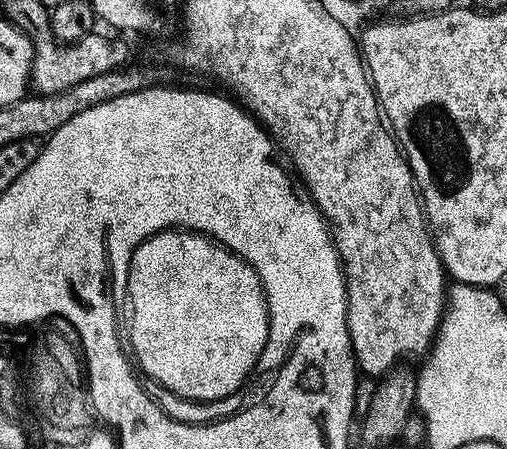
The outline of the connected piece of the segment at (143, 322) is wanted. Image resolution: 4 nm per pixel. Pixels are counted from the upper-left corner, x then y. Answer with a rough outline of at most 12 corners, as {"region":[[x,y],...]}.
{"region":[[204,234],[135,250],[127,338],[202,402],[246,387],[269,333],[246,260]]}

